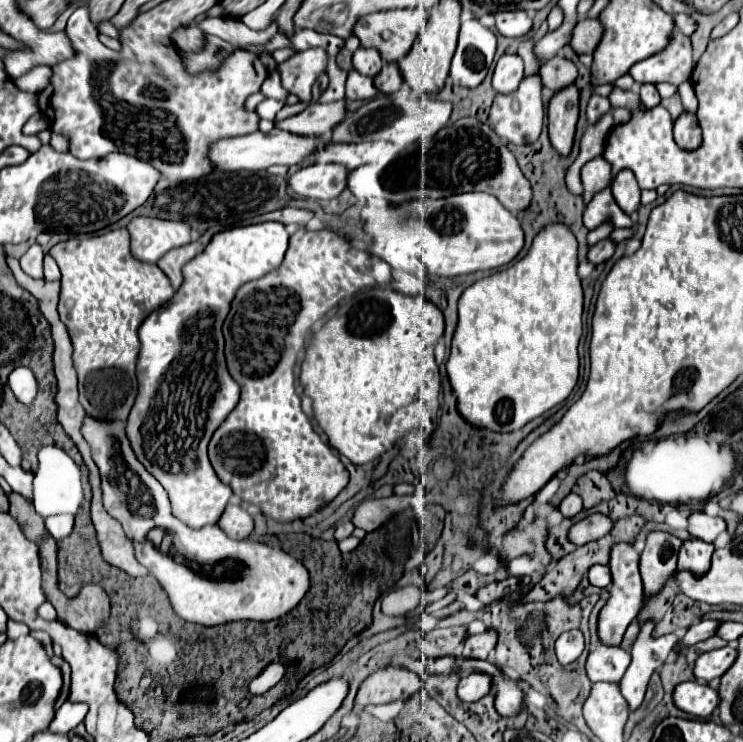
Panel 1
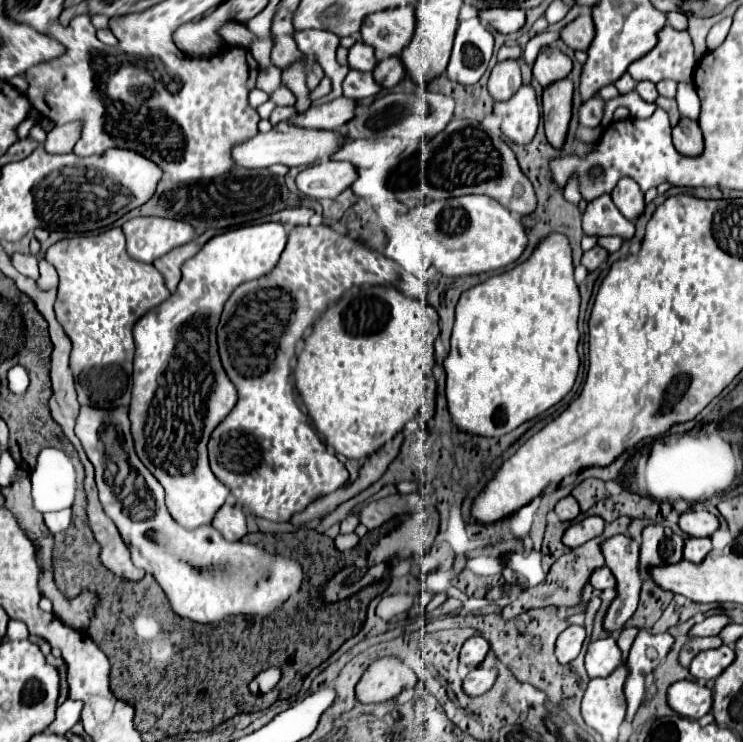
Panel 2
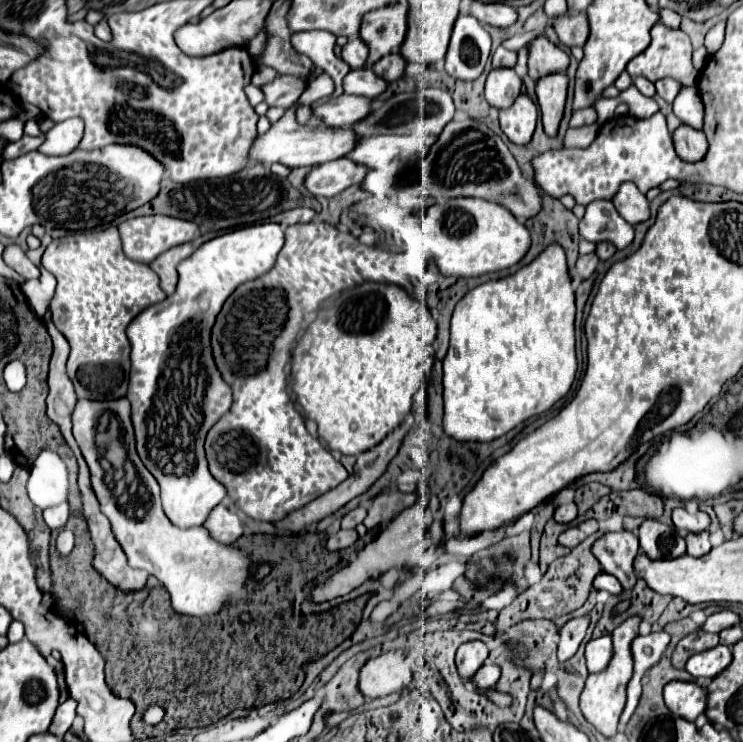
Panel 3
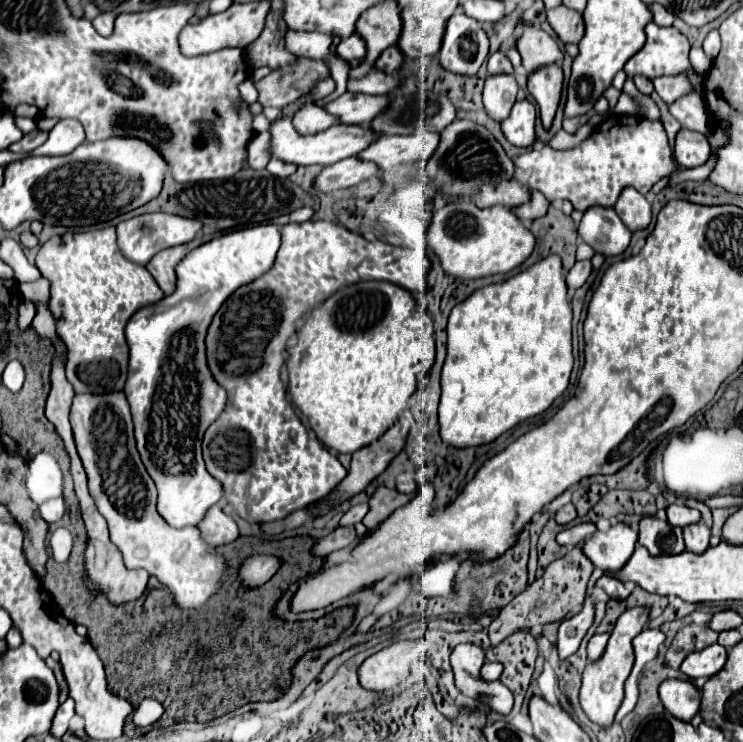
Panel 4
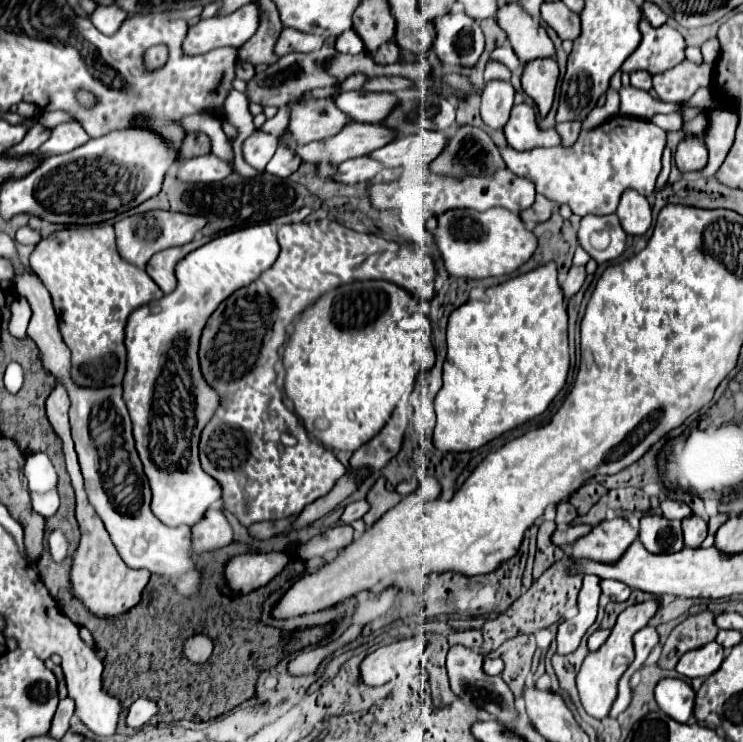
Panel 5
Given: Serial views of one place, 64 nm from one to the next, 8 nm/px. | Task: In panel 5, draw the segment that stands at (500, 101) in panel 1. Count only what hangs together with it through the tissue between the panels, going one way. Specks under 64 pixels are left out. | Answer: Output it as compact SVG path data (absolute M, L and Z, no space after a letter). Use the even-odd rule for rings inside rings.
M526 102L512 108L510 120L504 126L504 136L514 150L532 150L534 146L560 146L556 130L540 130L536 126L534 108Z

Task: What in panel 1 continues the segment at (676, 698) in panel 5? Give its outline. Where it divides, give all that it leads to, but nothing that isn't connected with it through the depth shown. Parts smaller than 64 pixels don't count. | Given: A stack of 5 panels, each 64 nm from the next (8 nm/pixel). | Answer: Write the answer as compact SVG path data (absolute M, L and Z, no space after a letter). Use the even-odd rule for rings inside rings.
M682 682L674 690L674 704L686 714L708 718L720 704L720 696L708 684L698 682Z

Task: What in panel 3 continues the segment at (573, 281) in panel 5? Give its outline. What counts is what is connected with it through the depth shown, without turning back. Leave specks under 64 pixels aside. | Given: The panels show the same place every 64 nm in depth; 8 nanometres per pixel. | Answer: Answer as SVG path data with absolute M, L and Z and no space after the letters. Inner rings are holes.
M596 252L584 254L584 256L580 256L578 262L576 262L576 274L578 274L582 280L586 280L588 276L592 276L592 272L596 270L596 266L598 266L598 254L596 254Z

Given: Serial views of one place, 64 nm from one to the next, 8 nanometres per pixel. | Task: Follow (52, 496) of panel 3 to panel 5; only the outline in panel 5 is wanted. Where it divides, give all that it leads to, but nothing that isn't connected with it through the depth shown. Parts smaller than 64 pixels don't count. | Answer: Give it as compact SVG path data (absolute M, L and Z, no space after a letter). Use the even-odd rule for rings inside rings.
M36 452L26 458L24 466L24 476L28 478L28 488L30 492L50 492L56 490L58 486L58 474L52 464L52 460L44 452Z

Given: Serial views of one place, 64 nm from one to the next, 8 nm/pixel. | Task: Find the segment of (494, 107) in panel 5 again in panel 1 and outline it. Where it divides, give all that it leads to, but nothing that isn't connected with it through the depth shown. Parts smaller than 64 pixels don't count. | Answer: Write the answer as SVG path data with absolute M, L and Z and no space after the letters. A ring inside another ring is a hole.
M504 54L496 64L492 86L496 92L508 94L518 88L522 76L524 76L524 62L520 54Z

